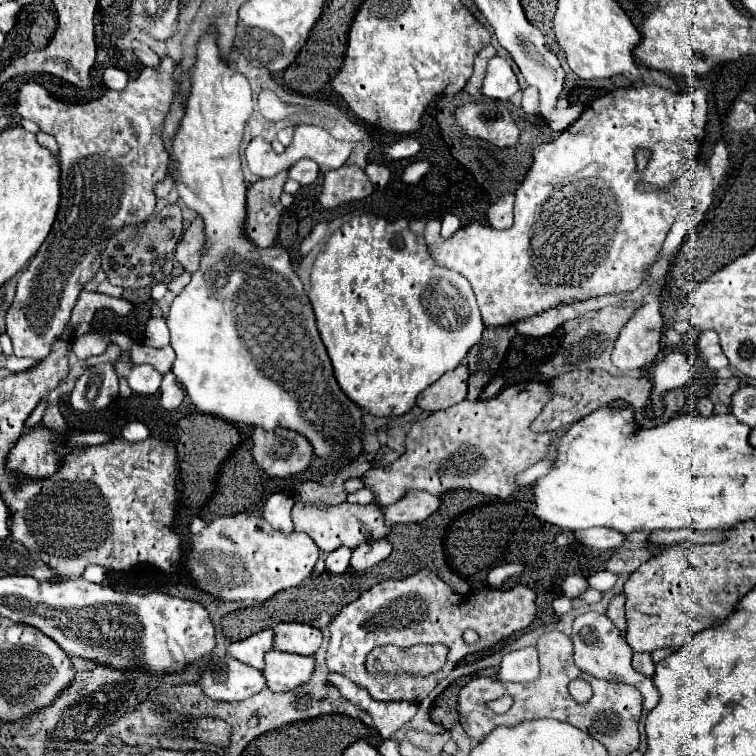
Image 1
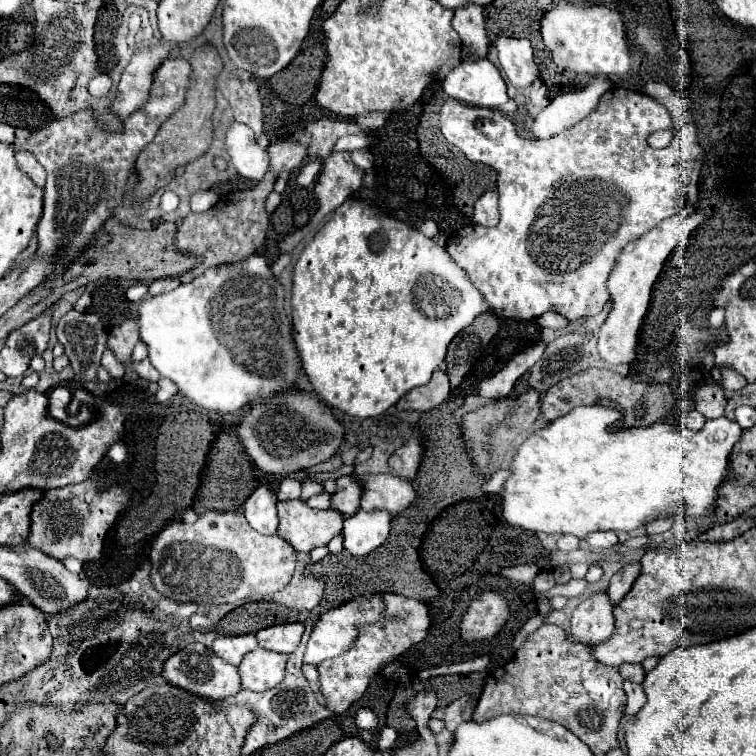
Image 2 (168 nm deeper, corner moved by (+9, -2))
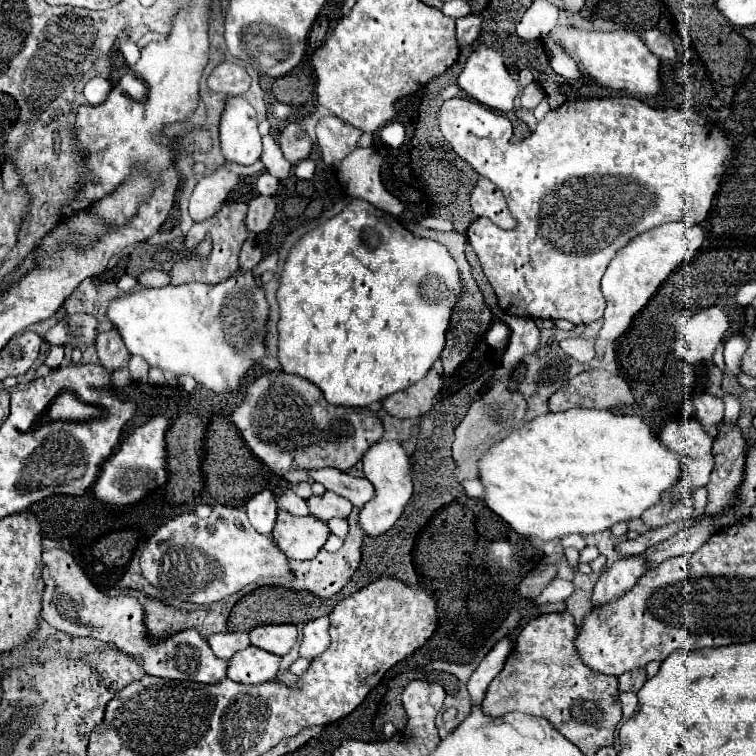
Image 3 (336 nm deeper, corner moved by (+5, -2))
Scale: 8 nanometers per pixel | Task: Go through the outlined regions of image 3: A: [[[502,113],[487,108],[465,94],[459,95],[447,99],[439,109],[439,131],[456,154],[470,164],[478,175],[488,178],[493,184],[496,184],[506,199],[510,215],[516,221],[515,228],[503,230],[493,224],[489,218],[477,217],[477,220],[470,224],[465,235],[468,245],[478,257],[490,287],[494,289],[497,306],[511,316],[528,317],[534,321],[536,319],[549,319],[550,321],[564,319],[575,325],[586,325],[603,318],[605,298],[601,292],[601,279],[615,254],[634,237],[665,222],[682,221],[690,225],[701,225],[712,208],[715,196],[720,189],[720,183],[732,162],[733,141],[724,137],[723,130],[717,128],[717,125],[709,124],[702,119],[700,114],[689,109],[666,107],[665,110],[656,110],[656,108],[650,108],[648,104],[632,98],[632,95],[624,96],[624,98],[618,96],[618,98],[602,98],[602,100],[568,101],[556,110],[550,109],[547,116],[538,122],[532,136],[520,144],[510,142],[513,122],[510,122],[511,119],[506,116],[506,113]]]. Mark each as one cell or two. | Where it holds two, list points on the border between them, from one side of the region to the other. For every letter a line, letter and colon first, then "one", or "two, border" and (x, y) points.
A: one

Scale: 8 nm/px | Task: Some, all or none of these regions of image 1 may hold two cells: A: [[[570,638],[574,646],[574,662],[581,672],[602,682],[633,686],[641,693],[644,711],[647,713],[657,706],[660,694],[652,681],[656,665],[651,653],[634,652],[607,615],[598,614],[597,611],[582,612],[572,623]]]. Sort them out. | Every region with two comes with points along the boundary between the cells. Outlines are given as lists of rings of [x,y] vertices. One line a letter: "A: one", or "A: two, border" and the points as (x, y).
A: two, border (634, 652), (631, 657), (631, 664), (640, 673), (651, 678)

